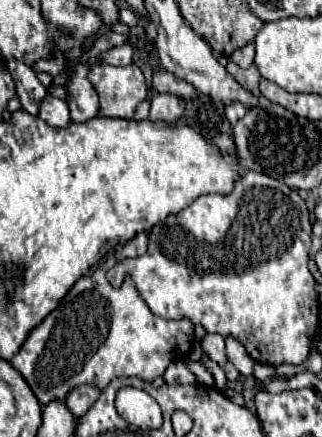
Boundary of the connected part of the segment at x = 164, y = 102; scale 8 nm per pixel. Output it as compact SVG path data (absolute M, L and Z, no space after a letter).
M156 94L152 98L148 120L174 124L182 114L184 114L184 100L182 98L170 96L170 94Z

